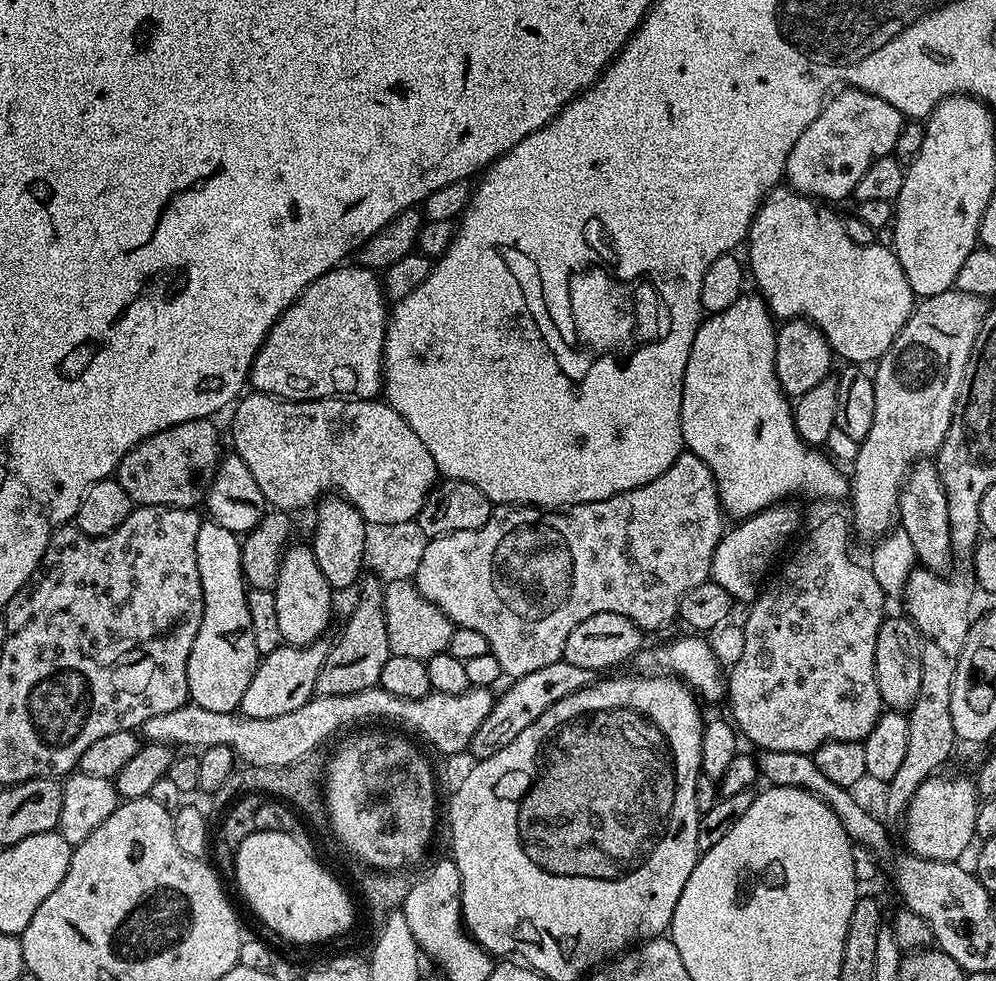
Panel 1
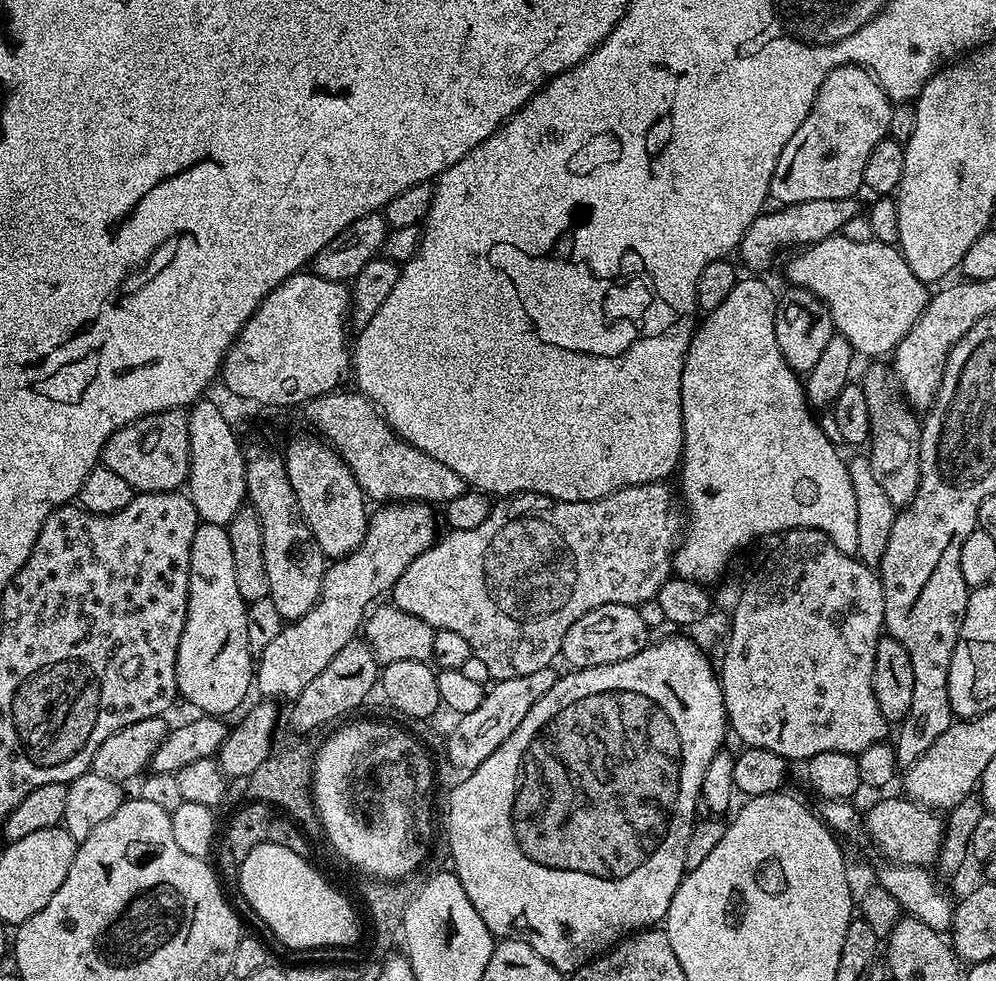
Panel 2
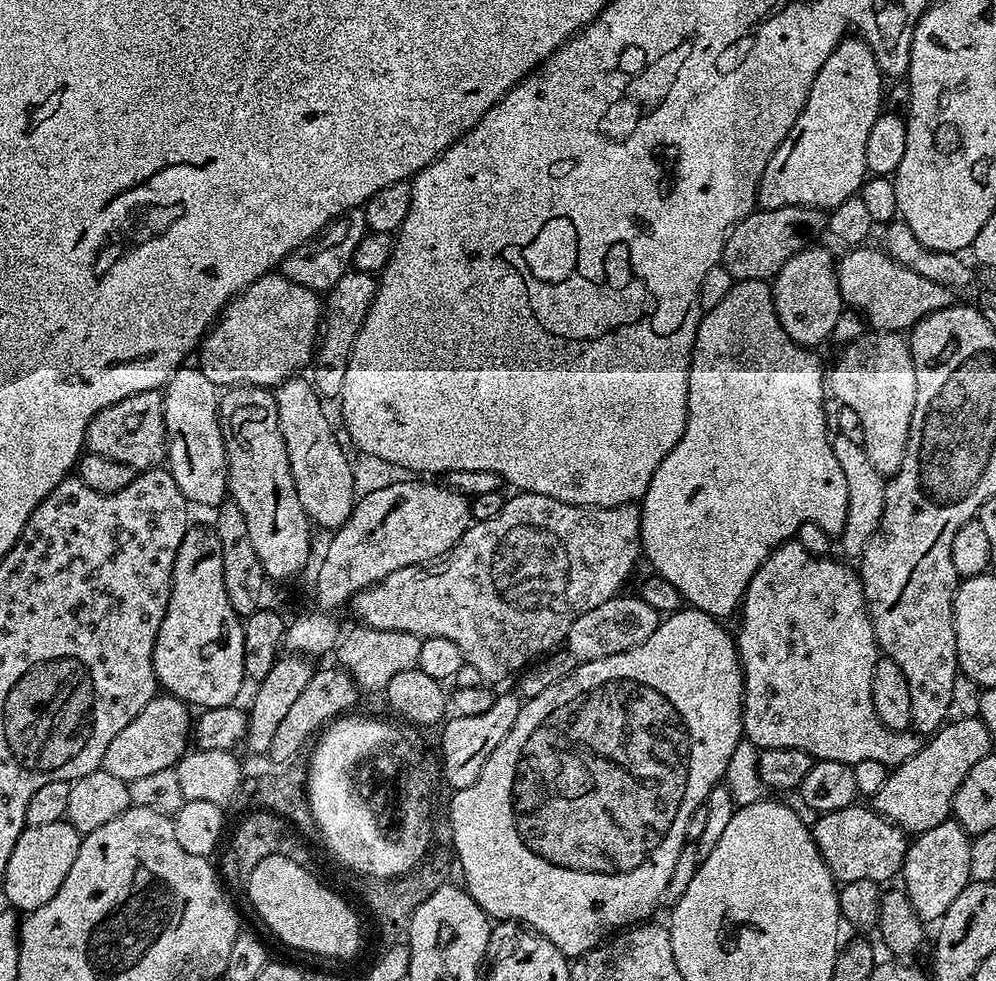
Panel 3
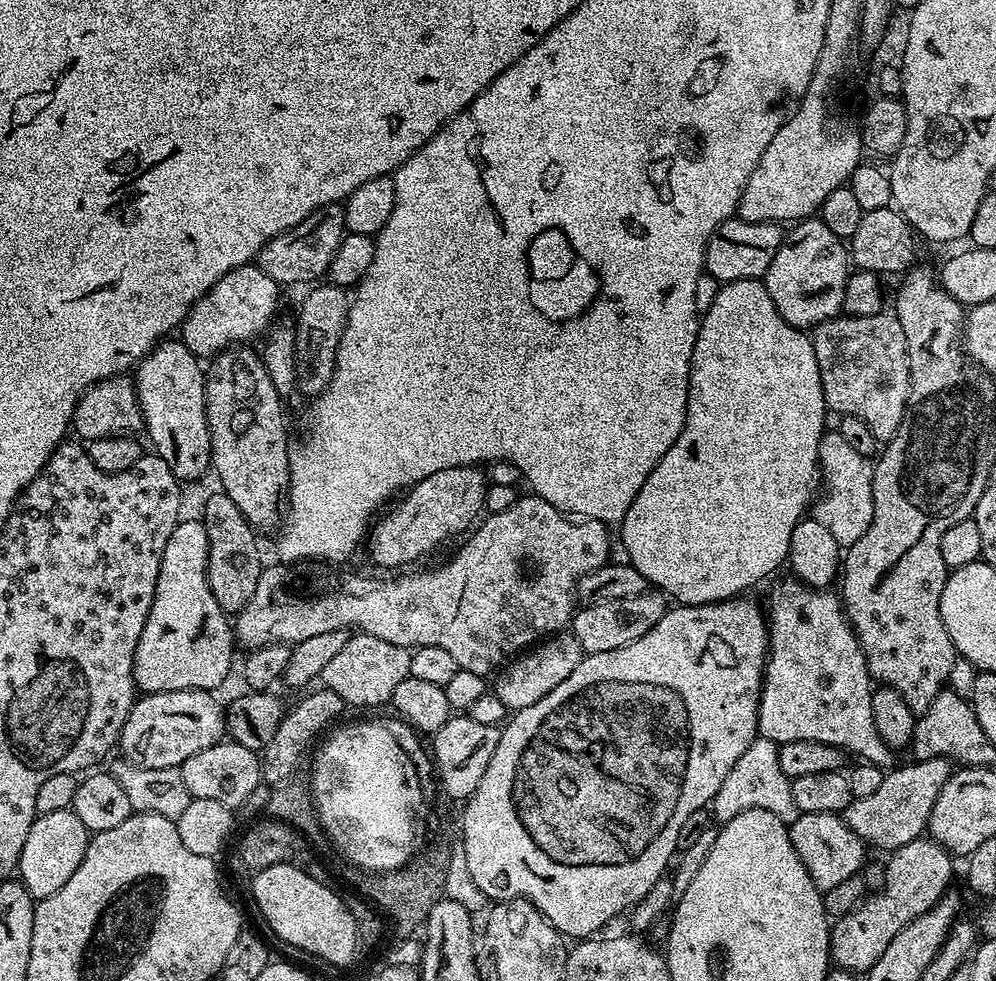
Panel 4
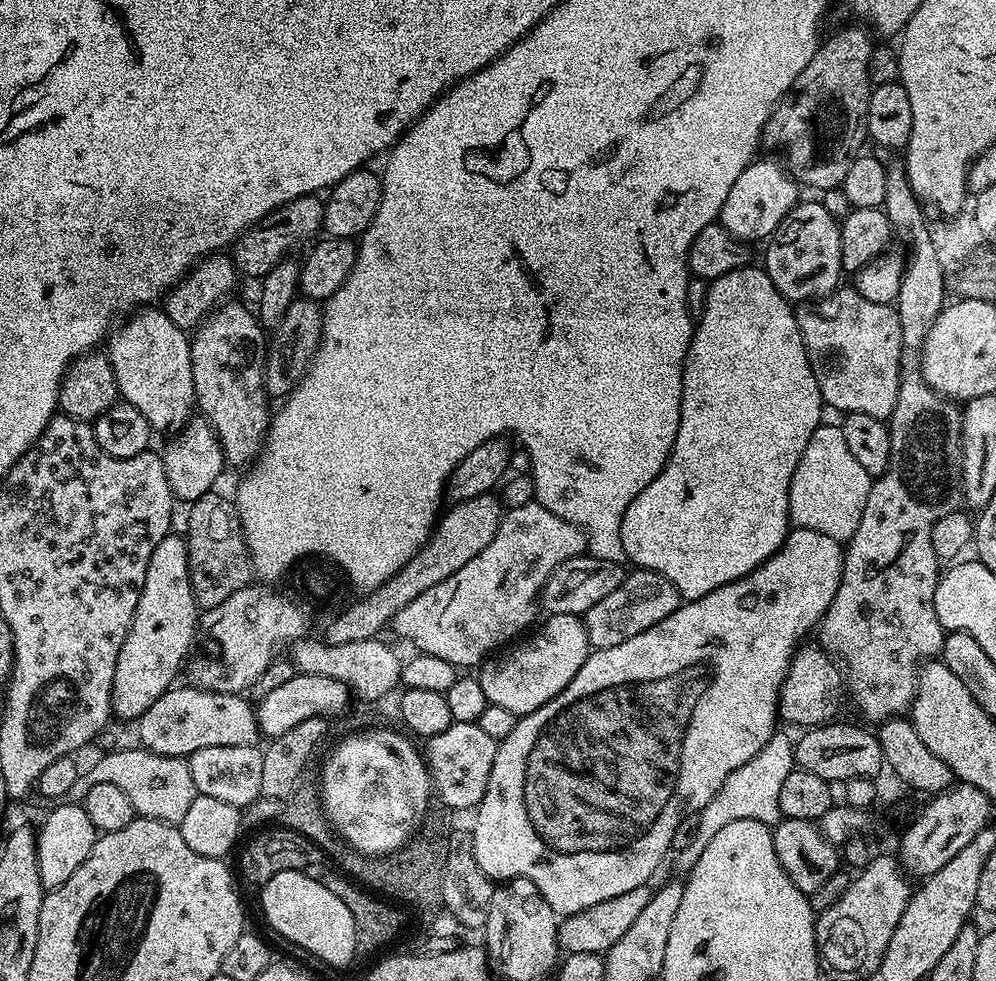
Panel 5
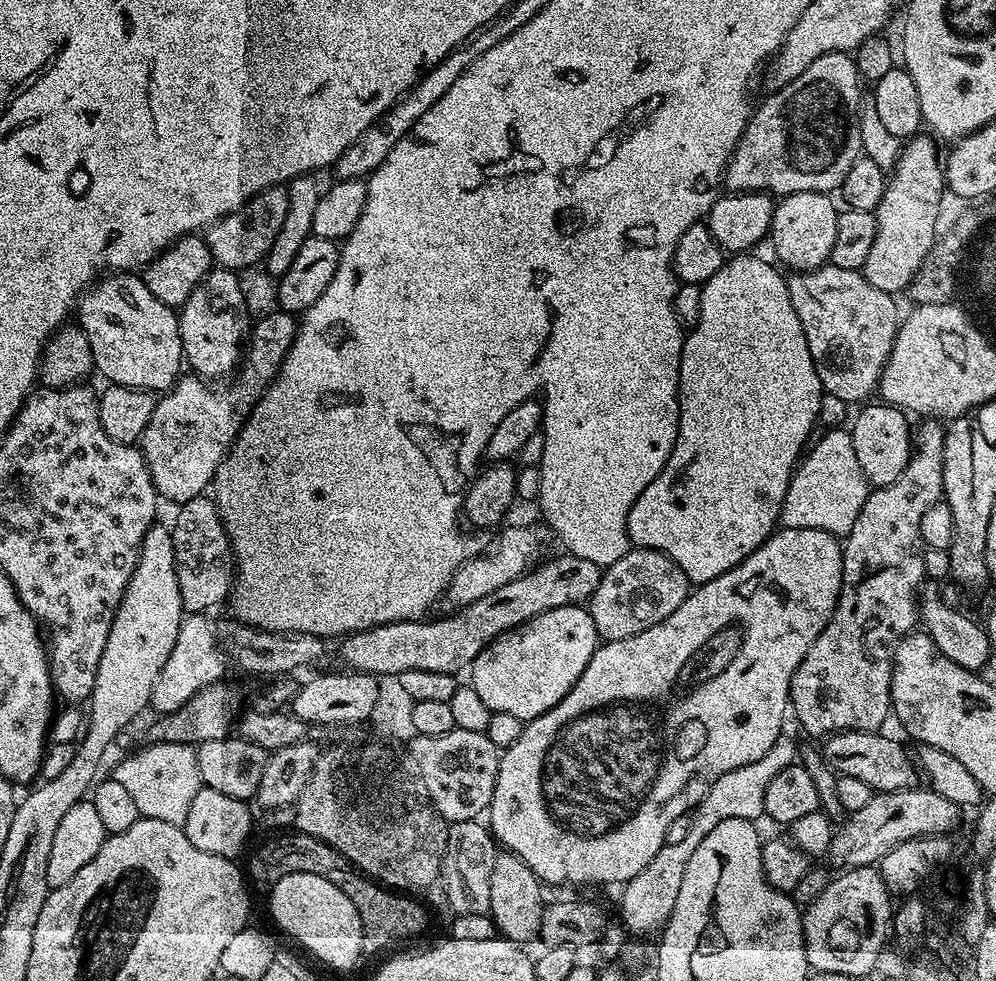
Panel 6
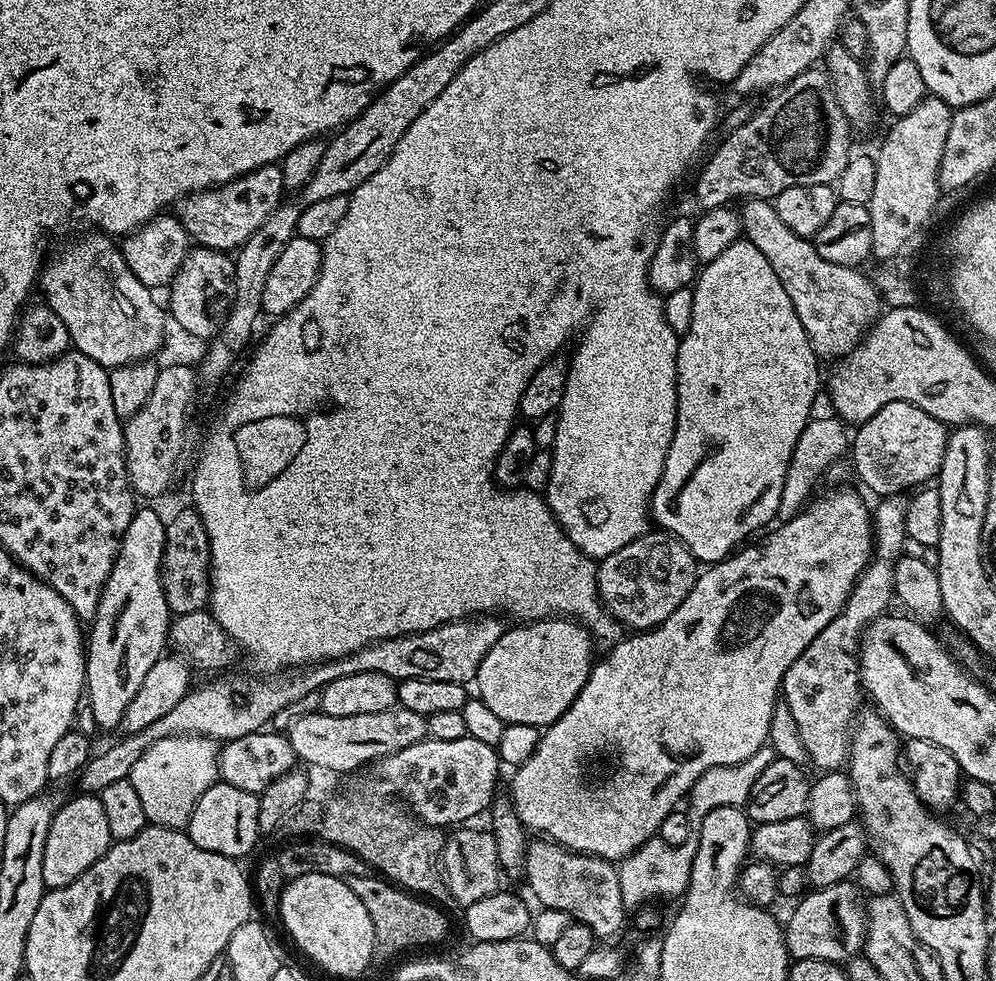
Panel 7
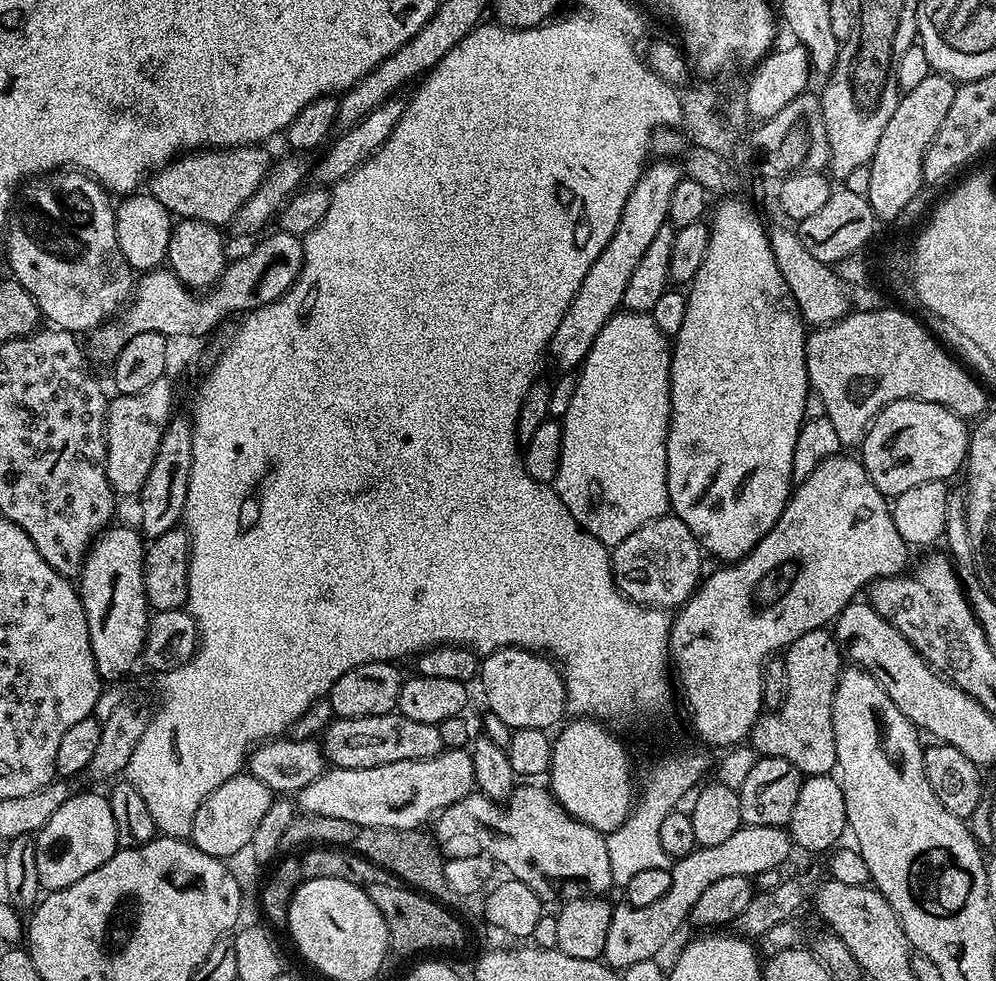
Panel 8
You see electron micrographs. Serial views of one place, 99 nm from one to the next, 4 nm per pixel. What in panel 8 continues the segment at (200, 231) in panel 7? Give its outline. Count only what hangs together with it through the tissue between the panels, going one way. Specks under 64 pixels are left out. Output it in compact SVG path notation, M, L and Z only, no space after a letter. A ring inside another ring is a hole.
M241 146L234 149L192 150L187 154L177 155L175 160L169 160L163 168L157 168L151 173L150 195L158 198L158 202L162 202L162 206L166 206L166 210L172 213L173 217L182 220L201 220L215 226L231 225L240 207L248 201L250 194L254 194L254 190L258 190L258 186L272 169L274 156L266 149L264 146Z

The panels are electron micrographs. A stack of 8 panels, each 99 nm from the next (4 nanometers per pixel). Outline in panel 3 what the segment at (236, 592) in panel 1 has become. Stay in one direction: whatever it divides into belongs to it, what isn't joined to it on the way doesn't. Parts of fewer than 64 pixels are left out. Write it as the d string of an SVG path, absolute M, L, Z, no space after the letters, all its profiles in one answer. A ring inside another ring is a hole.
M190 526L174 558L170 598L166 606L166 614L162 618L162 626L154 642L152 661L157 685L167 695L183 700L188 706L197 704L197 709L200 710L236 704L238 700L236 695L239 694L240 687L246 684L243 653L242 618L234 610L234 606L230 606L230 598L226 598L226 582L222 579L222 542L218 542L218 534L211 527Z

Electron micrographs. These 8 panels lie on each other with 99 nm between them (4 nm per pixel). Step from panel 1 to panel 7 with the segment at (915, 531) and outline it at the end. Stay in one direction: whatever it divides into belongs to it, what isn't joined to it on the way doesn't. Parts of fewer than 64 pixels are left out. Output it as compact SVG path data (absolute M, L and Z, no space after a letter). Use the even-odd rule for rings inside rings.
M748 198L739 205L738 211L743 239L758 246L758 250L762 250L762 255L766 257L766 262L774 266L774 274L778 274L778 282L782 282L786 294L790 294L790 302L794 302L794 311L802 321L802 330L806 330L817 357L839 358L855 348L882 315L882 301L873 281L867 275L864 277L859 267L847 268L838 266L838 262L826 262L826 258L818 254L811 239L794 234L794 230L790 230L790 226L786 226L786 222L778 218L775 203Z

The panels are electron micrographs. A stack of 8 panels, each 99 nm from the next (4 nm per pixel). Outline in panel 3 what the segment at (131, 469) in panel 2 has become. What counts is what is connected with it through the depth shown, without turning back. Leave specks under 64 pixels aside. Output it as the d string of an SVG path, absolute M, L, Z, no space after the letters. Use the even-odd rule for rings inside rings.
M140 392L94 414L84 435L84 447L94 454L102 454L102 458L114 458L114 462L122 462L137 470L163 465L166 460L166 426L161 393Z

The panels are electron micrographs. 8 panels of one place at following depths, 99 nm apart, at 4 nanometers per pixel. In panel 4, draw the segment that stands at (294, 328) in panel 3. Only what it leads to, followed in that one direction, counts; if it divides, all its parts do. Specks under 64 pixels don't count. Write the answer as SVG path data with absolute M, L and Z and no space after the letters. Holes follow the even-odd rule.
M259 263L243 264L230 270L205 294L186 314L178 329L178 338L197 358L219 356L221 352L233 346L244 346L252 339L263 337L277 319L276 307L280 304L281 285L276 284L266 274L262 274Z

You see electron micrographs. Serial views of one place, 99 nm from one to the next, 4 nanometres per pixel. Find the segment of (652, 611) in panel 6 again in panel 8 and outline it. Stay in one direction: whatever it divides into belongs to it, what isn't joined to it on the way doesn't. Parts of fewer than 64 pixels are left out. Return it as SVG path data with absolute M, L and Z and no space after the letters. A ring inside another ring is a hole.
M671 514L659 516L611 549L612 577L627 600L646 608L676 610L692 597L701 583L700 556L700 541L694 538L686 522Z

